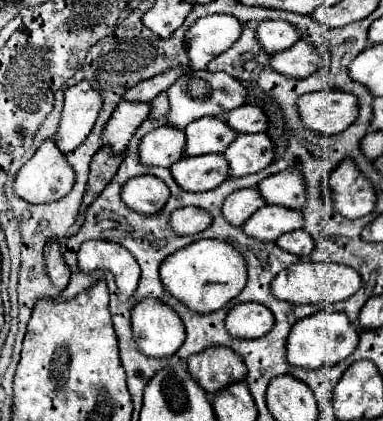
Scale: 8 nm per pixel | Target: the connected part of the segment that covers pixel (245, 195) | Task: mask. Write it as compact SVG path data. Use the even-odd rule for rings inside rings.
M257 187L237 189L223 203L223 215L231 225L243 225L257 209L265 205Z

